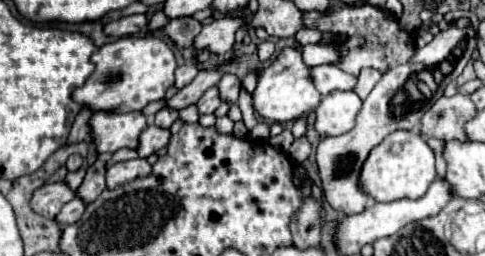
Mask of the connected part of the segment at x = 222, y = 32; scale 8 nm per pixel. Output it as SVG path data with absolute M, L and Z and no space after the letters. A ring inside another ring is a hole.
M223 17L201 29L201 33L193 41L193 57L197 57L203 49L209 53L227 53L233 47L233 35L243 25L241 17Z

